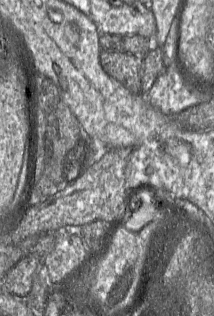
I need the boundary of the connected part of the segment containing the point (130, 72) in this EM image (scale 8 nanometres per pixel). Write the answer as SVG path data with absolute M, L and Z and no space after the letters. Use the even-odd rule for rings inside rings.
M100 34L100 64L113 79L124 85L134 94L141 93L140 69L143 56L137 56L123 50L123 40L119 35Z

